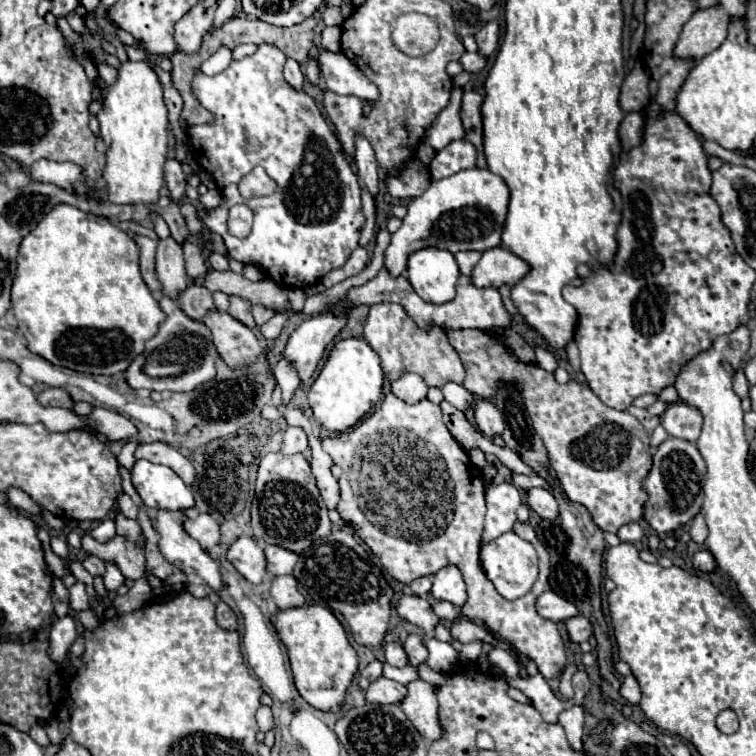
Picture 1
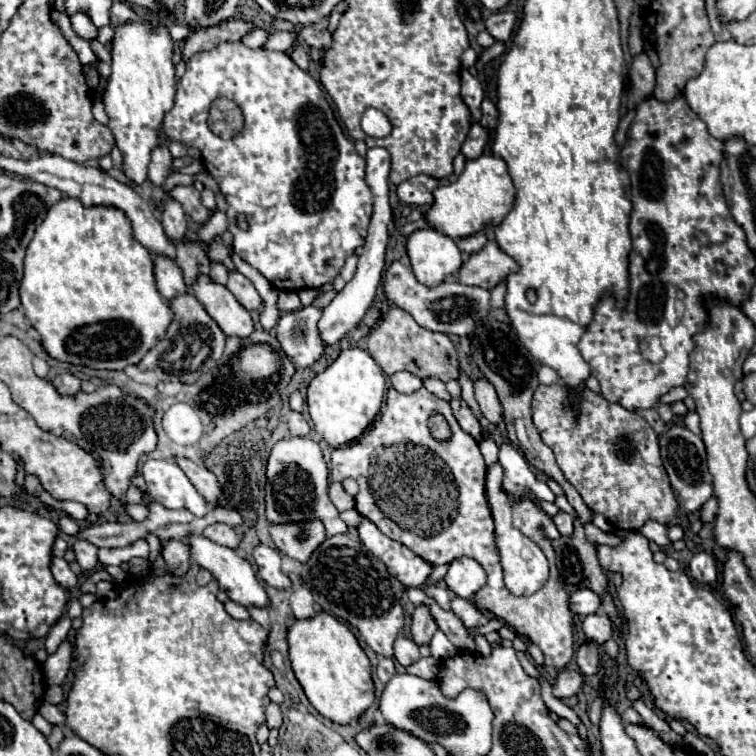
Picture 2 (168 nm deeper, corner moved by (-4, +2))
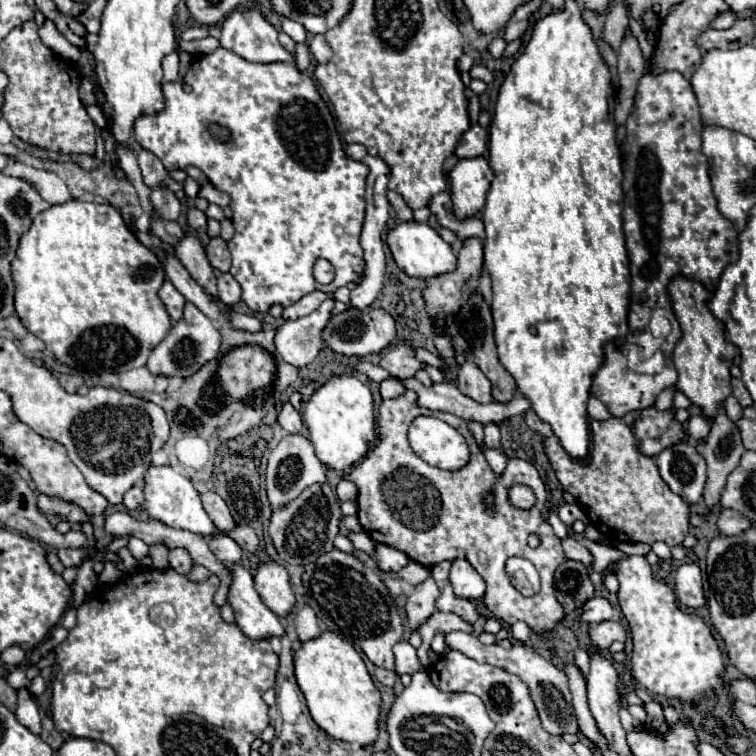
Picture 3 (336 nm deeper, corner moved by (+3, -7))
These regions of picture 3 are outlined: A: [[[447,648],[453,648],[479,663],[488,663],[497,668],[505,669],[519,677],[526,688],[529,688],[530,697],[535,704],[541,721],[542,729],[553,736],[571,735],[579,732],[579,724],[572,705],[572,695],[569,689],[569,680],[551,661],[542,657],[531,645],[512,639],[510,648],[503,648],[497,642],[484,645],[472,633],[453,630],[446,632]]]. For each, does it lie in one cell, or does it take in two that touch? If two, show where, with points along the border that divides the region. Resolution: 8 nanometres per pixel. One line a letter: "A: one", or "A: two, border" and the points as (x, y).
A: one

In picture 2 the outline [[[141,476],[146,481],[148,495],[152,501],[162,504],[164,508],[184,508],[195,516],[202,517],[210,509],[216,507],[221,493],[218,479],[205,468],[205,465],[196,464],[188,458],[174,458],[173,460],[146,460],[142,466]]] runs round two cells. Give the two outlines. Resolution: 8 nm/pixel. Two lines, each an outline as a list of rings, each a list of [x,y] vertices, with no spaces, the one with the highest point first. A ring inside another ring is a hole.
[[[176,457],[173,461],[180,466],[180,469],[188,476],[194,488],[206,499],[206,502],[210,506],[216,507],[221,493],[216,476],[210,470],[207,470],[205,465],[196,464],[196,462],[188,460],[188,458]]]
[[[148,459],[141,471],[152,501],[168,509],[184,508],[198,517],[209,511],[209,503],[173,460]]]

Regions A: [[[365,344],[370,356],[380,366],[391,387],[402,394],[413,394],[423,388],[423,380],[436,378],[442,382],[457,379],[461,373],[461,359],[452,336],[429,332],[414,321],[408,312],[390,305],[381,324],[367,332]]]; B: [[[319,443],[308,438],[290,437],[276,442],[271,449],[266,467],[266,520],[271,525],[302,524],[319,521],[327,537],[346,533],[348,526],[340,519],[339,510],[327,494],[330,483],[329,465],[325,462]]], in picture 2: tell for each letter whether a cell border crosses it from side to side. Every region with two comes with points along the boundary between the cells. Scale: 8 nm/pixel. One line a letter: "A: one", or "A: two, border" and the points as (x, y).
A: two, border (387, 378), (392, 373), (404, 370), (416, 375), (422, 381)
B: one

